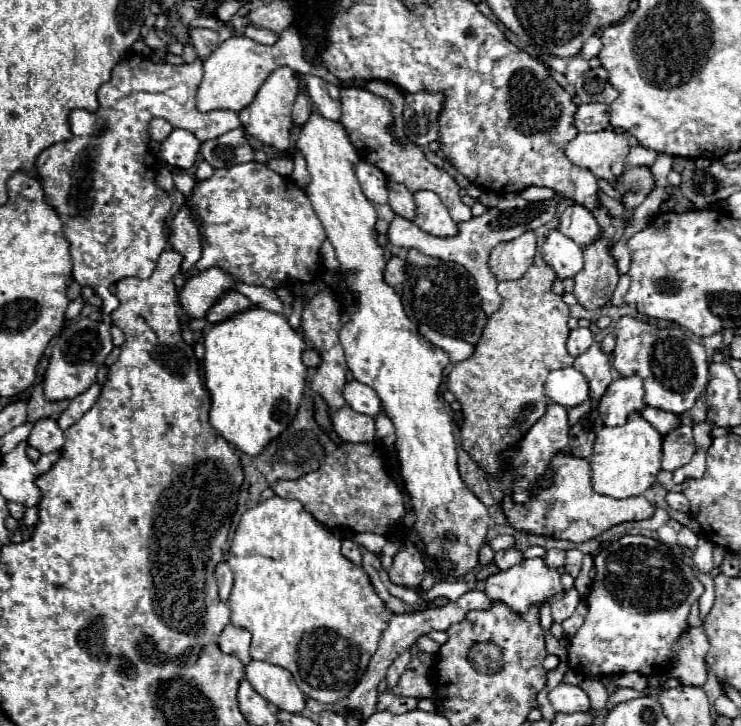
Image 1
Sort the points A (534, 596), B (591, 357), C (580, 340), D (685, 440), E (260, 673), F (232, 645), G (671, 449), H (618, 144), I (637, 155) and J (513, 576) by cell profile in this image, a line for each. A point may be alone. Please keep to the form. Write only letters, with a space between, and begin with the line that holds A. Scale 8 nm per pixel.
A J
B
C
D G
E
F
H
I

